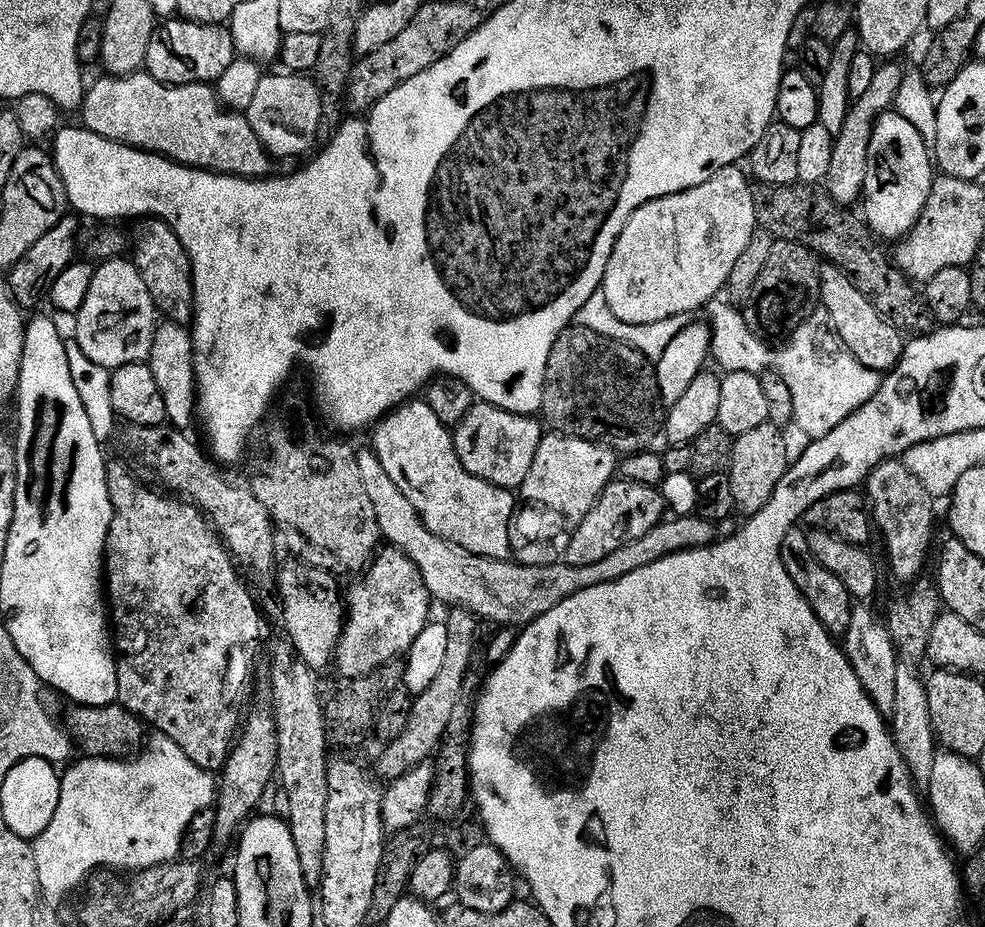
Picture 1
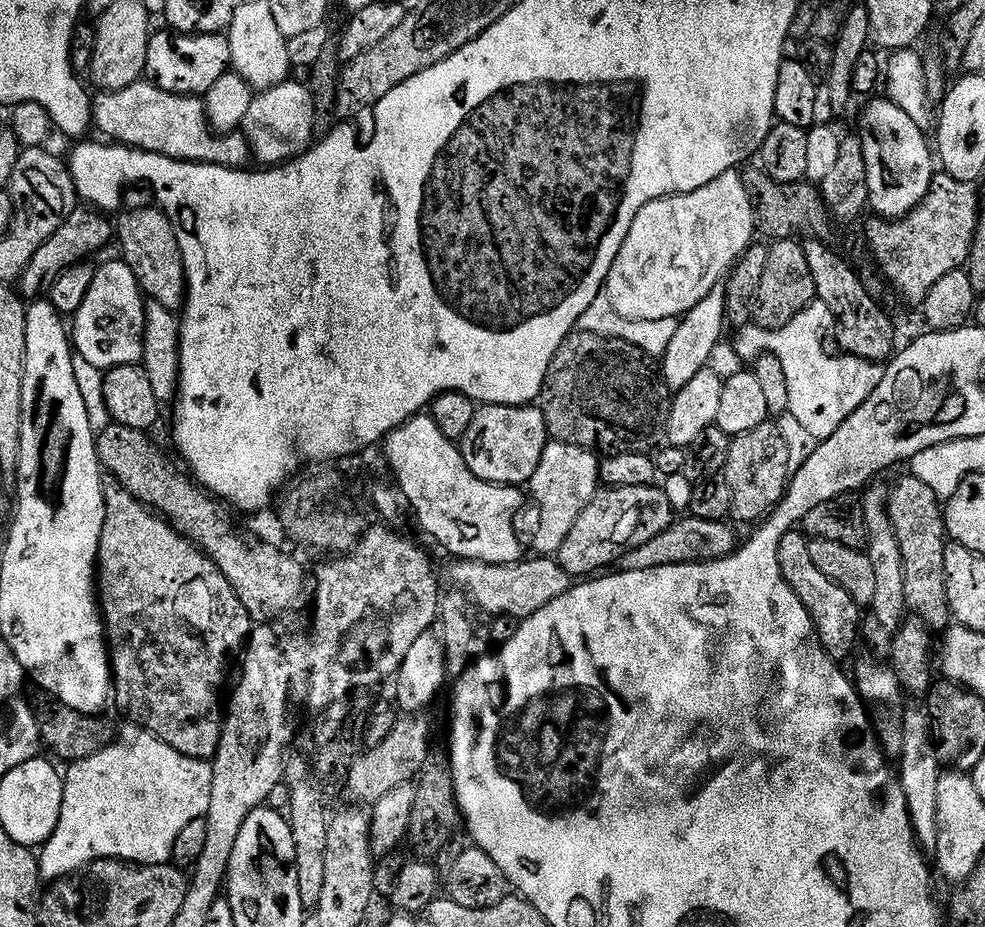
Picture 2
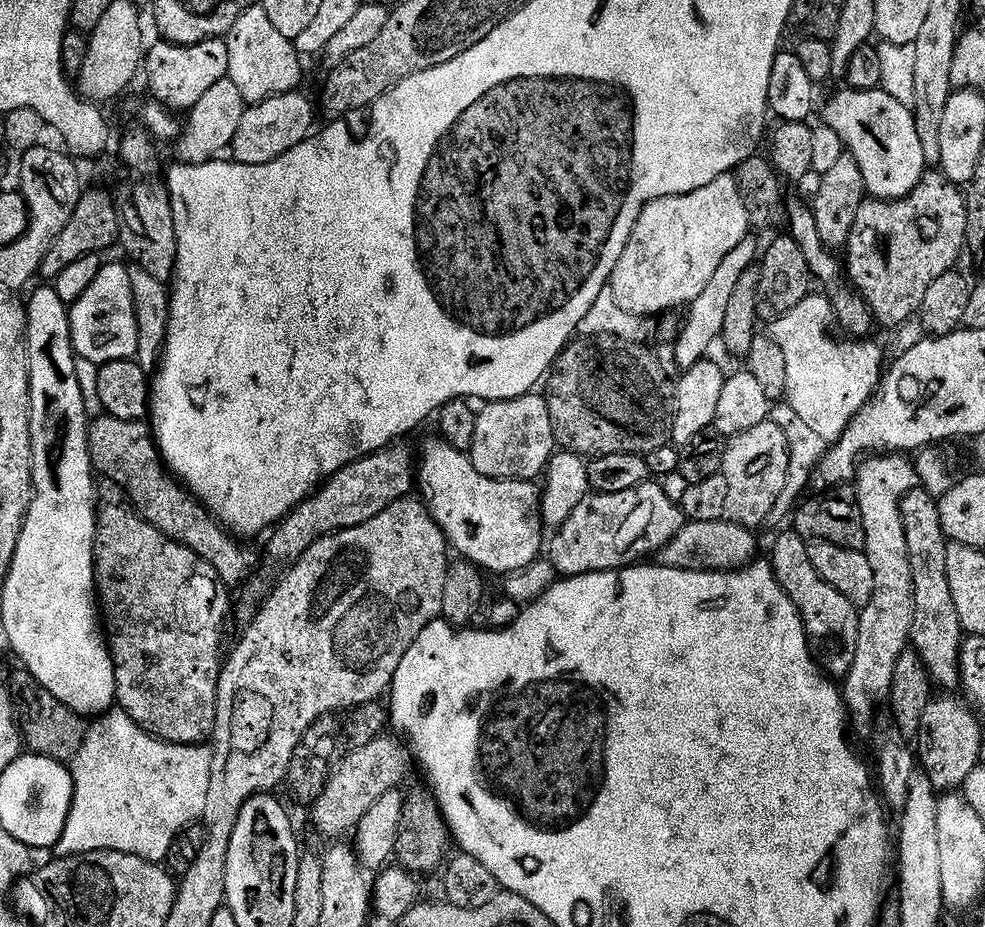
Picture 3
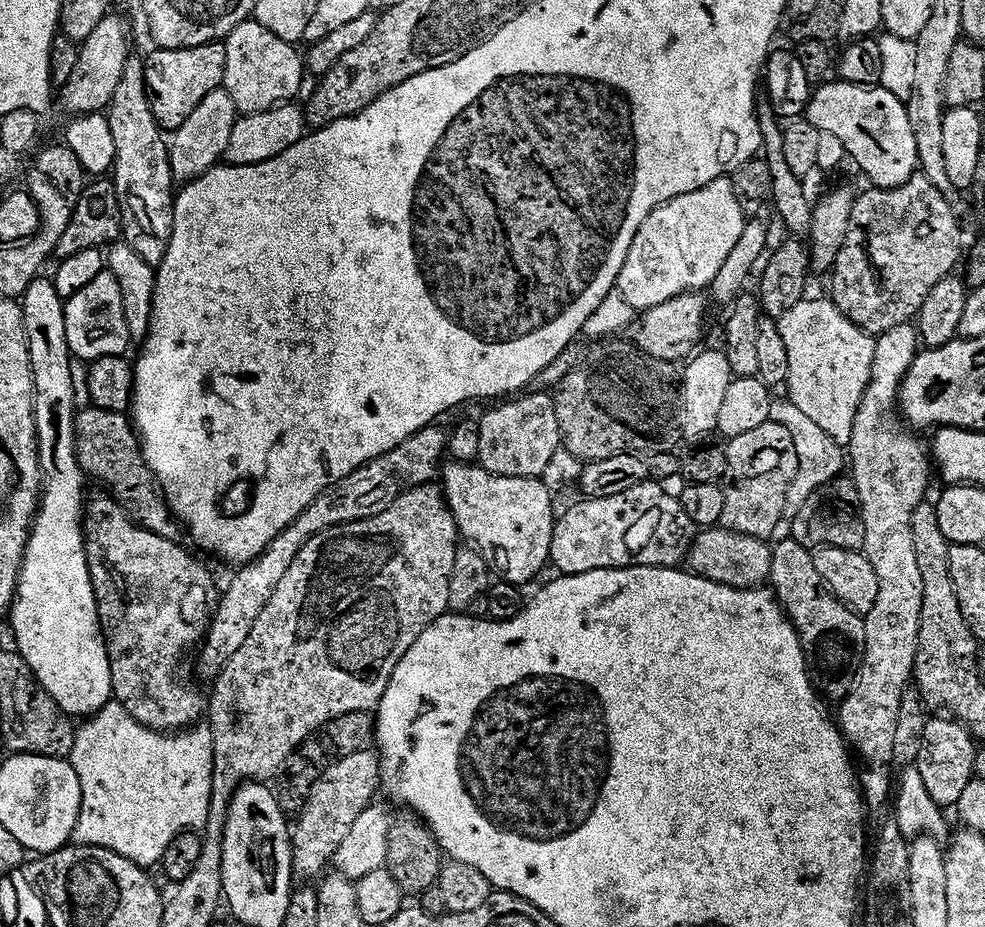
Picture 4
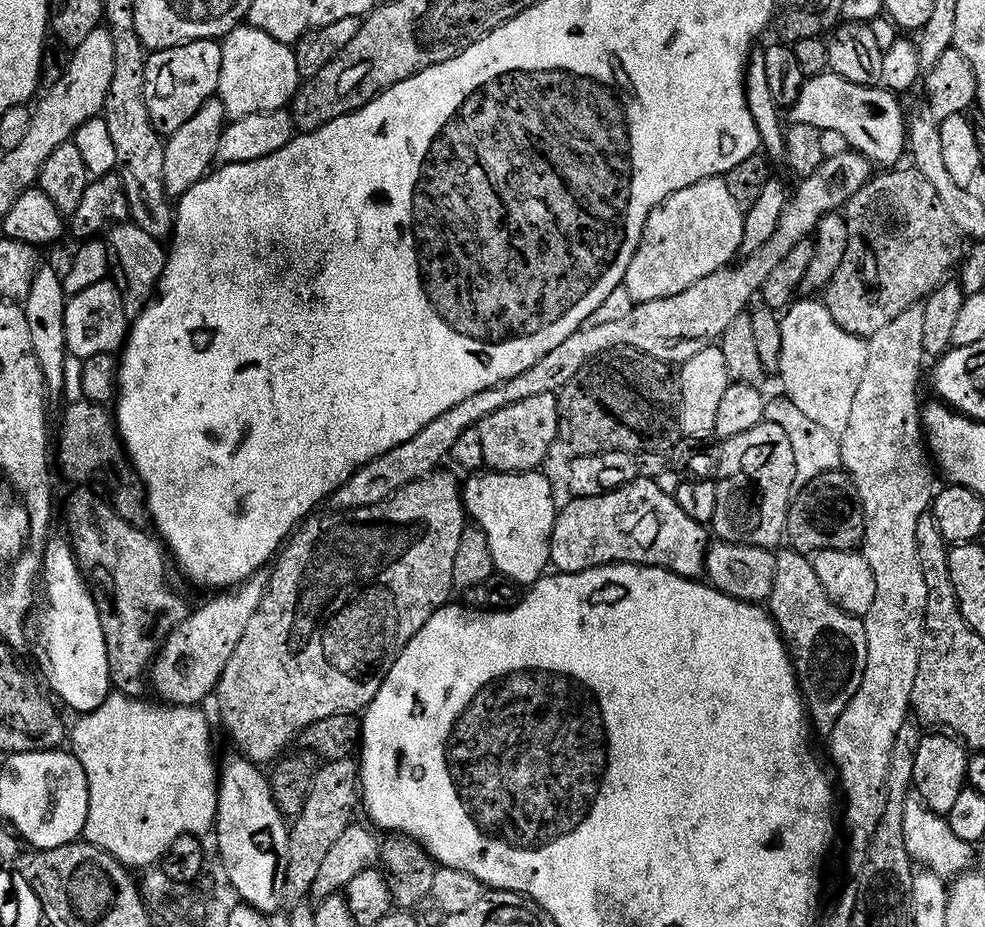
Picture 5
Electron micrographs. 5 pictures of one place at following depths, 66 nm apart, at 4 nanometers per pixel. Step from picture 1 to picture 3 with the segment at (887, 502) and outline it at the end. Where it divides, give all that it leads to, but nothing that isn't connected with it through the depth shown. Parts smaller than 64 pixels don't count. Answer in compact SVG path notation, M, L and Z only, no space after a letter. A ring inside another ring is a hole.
M917 486L900 507L902 526L906 530L906 550L910 554L910 574L914 578L914 626L912 627L911 647L919 653L933 685L940 690L956 690L961 687L960 680L960 646L966 639L962 622L958 618L958 606L954 606L954 594L950 594L950 578L946 578L946 550L950 543L948 535L942 530L940 505L937 497Z

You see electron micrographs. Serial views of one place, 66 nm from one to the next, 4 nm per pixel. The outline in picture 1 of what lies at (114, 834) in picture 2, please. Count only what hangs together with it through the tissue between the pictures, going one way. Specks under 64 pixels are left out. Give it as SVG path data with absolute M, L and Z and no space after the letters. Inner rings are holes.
M160 736L157 741L149 752L141 751L135 759L80 758L67 769L68 773L63 773L54 822L50 822L34 841L40 890L45 900L66 899L80 883L81 887L101 870L135 874L160 864L173 863L179 857L182 838L190 822L198 813L213 807L218 784L213 773L194 766L194 762L190 762L188 755L170 738Z

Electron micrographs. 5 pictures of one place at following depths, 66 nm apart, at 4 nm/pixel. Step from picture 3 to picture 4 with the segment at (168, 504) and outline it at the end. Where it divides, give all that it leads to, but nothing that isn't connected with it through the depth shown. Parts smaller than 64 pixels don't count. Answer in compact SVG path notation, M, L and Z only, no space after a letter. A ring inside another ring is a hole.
M93 406L81 407L76 413L76 453L80 469L85 477L101 480L109 489L114 490L116 501L120 507L127 512L128 516L139 524L141 528L150 530L167 540L179 541L182 536L182 525L175 516L172 515L171 508L164 498L164 491L160 488L160 483L156 481L156 475L150 470L150 466L144 457L144 450L140 443L140 437L129 417L123 412L111 412Z

